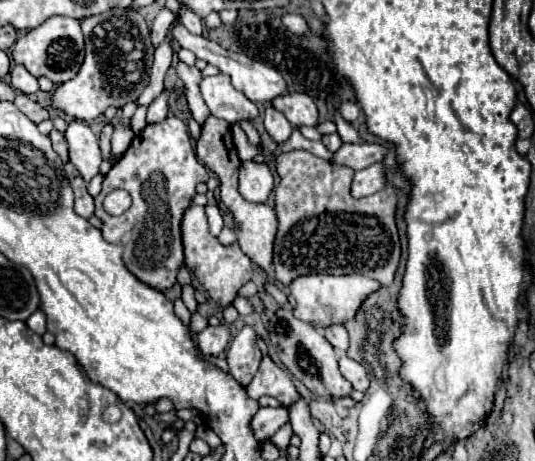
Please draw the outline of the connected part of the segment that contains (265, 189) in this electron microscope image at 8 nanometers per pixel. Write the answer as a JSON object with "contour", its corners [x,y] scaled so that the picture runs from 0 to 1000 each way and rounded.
{"contour":[[[454,351],[447,369],[447,416],[458,434],[492,443],[510,412],[510,382],[495,356]]]}

